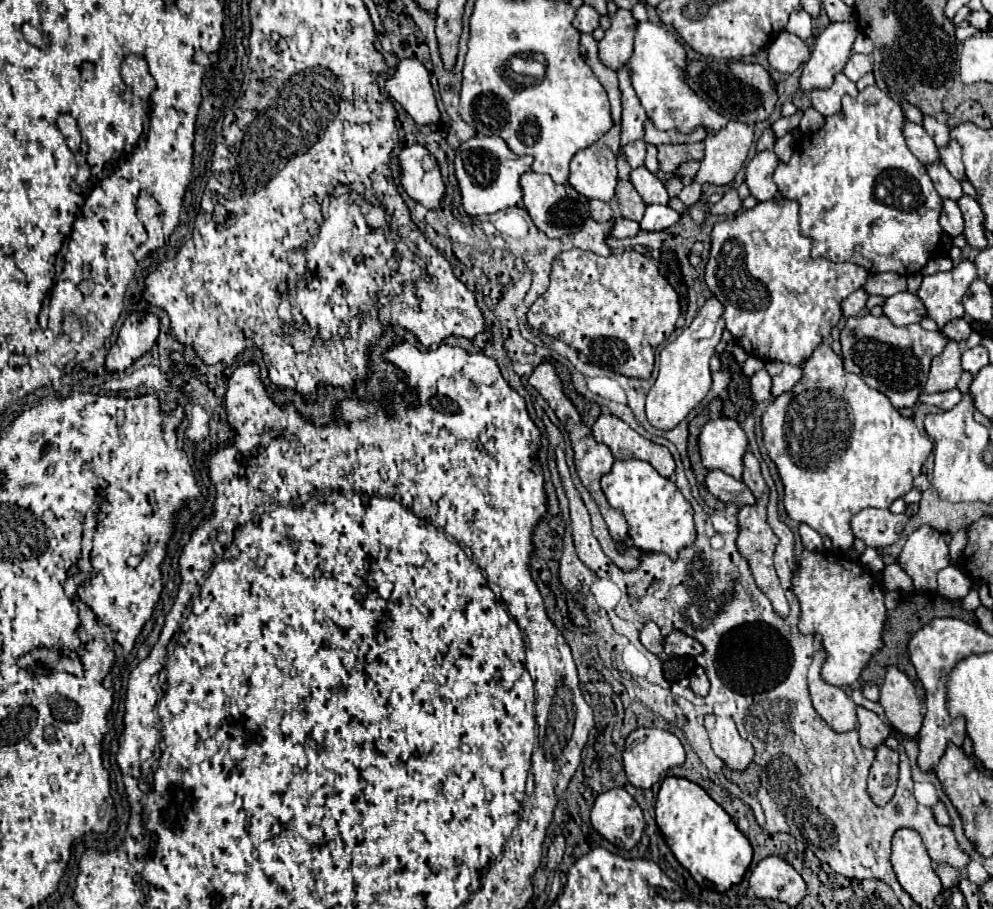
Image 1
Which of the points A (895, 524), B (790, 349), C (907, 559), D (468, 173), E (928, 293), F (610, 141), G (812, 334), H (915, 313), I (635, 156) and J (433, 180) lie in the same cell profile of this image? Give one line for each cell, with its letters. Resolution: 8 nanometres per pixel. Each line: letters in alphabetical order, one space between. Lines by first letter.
A
B G
C
D
E
F
H
I
J

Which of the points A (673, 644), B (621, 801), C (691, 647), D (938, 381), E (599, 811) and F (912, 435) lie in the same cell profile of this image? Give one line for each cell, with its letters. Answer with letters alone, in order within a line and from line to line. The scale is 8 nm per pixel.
A C
B E
D
F

